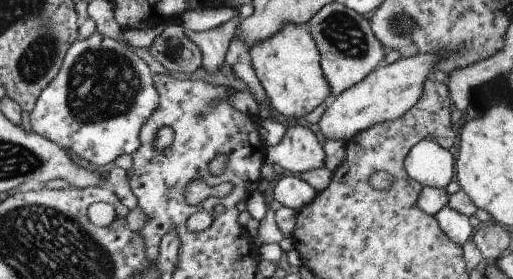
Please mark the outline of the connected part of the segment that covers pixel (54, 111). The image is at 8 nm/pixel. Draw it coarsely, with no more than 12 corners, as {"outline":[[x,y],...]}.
{"outline":[[94,31],[29,114],[94,166],[138,148],[158,104],[148,66]]}

